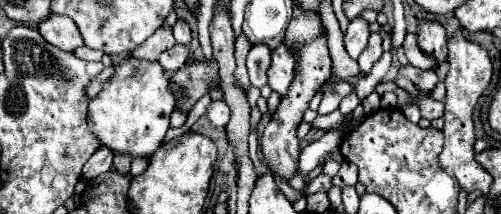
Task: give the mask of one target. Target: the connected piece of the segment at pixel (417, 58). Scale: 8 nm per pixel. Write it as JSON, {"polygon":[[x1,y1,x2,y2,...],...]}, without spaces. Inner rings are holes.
{"polygon":[[407,32,405,42,403,42,403,50,405,50,405,56,407,56,409,64,415,66,415,68,433,70,433,68,437,66,435,60,431,60,431,56,423,54,423,52,417,48,417,38,415,38,415,34,409,34,409,32]]}

